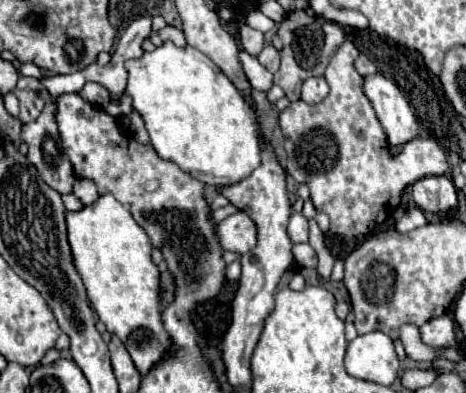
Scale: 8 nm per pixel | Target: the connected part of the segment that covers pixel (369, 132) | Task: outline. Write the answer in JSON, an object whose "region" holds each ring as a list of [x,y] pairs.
{"region":[[[344,41],[324,73],[332,86],[330,95],[318,105],[294,101],[280,113],[288,175],[310,187],[314,207],[330,217],[330,231],[346,239],[362,239],[376,231],[398,209],[408,185],[450,169],[444,151],[432,137],[416,137],[404,143],[400,153],[390,153],[386,133],[362,91],[362,77],[354,69],[358,55],[358,47]]]}

